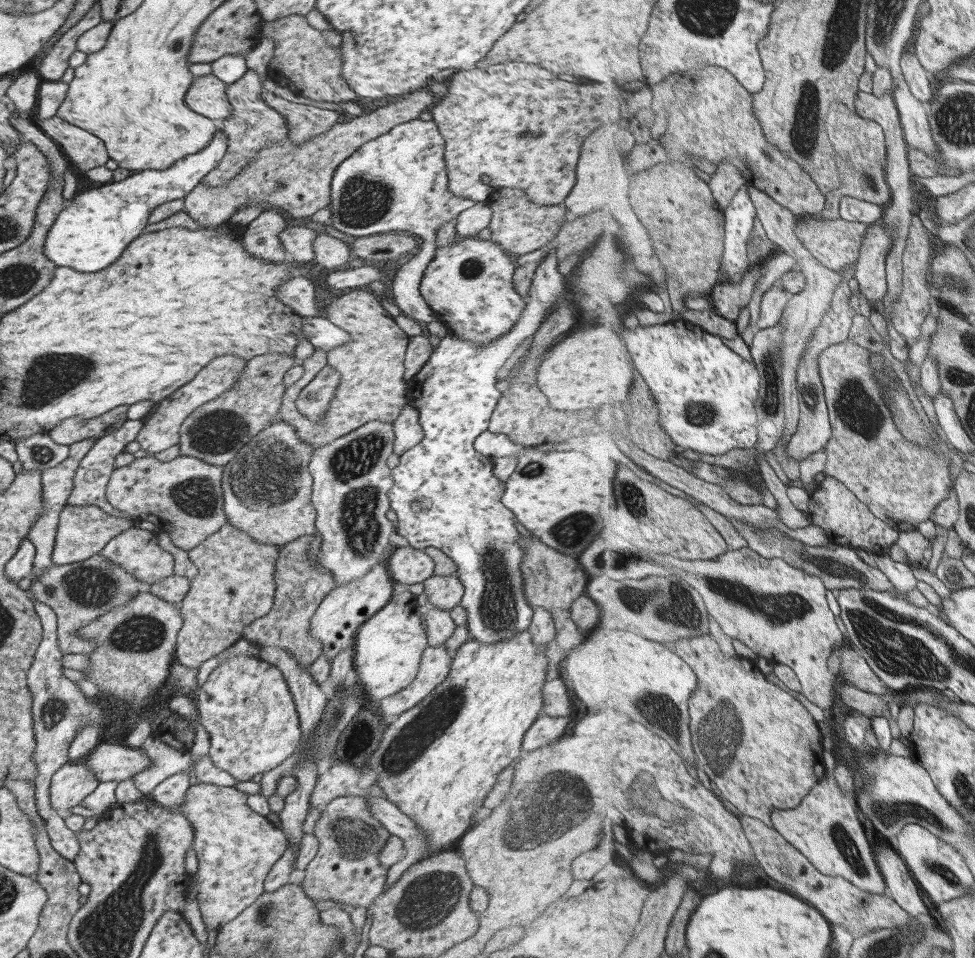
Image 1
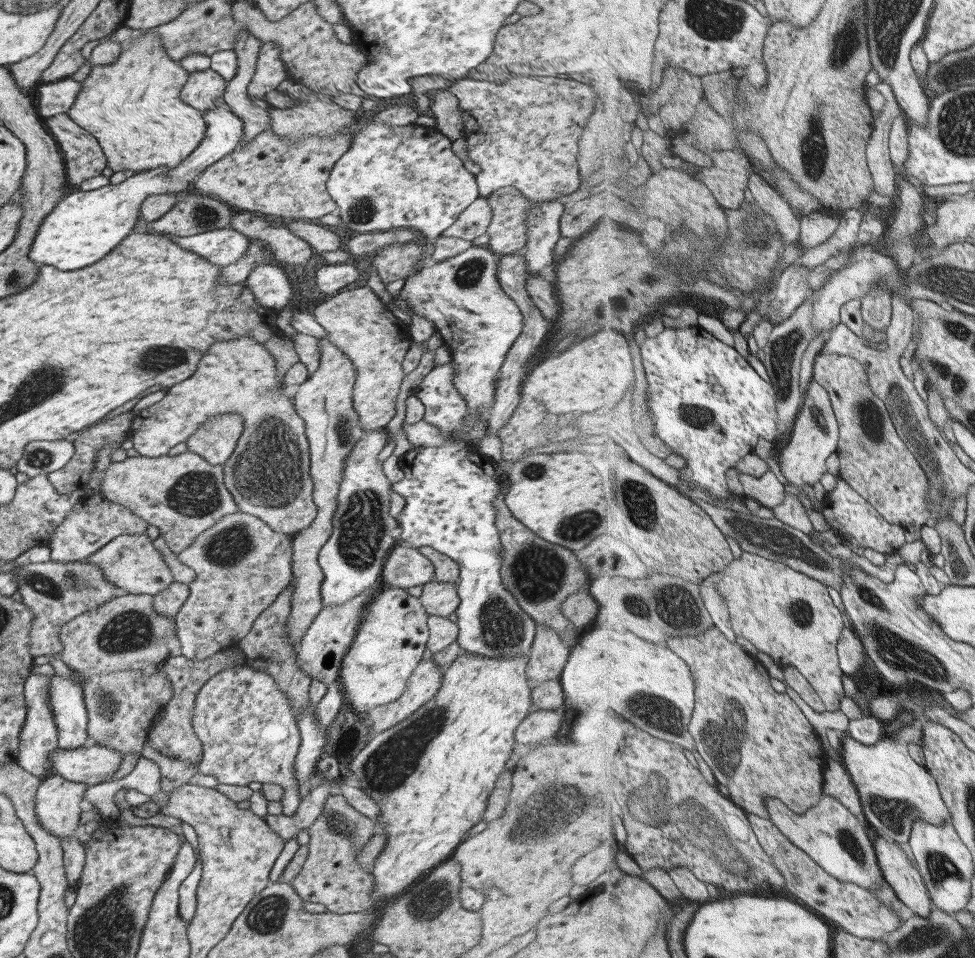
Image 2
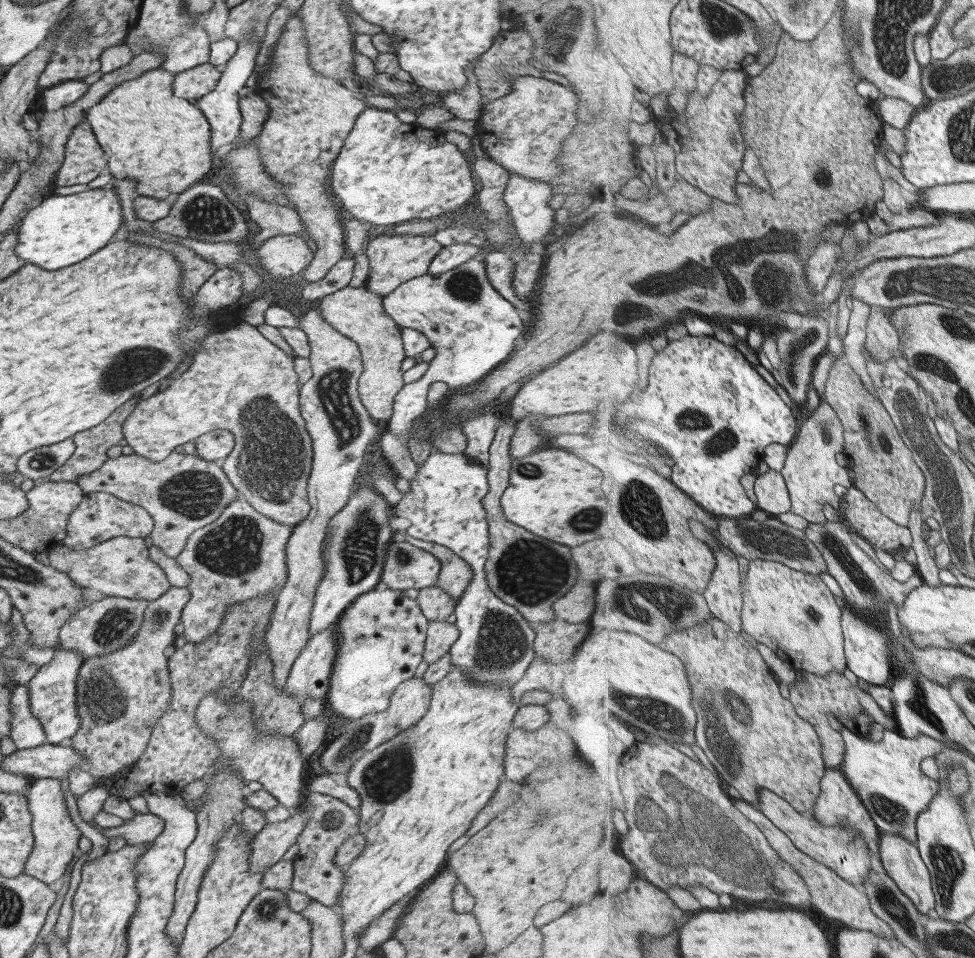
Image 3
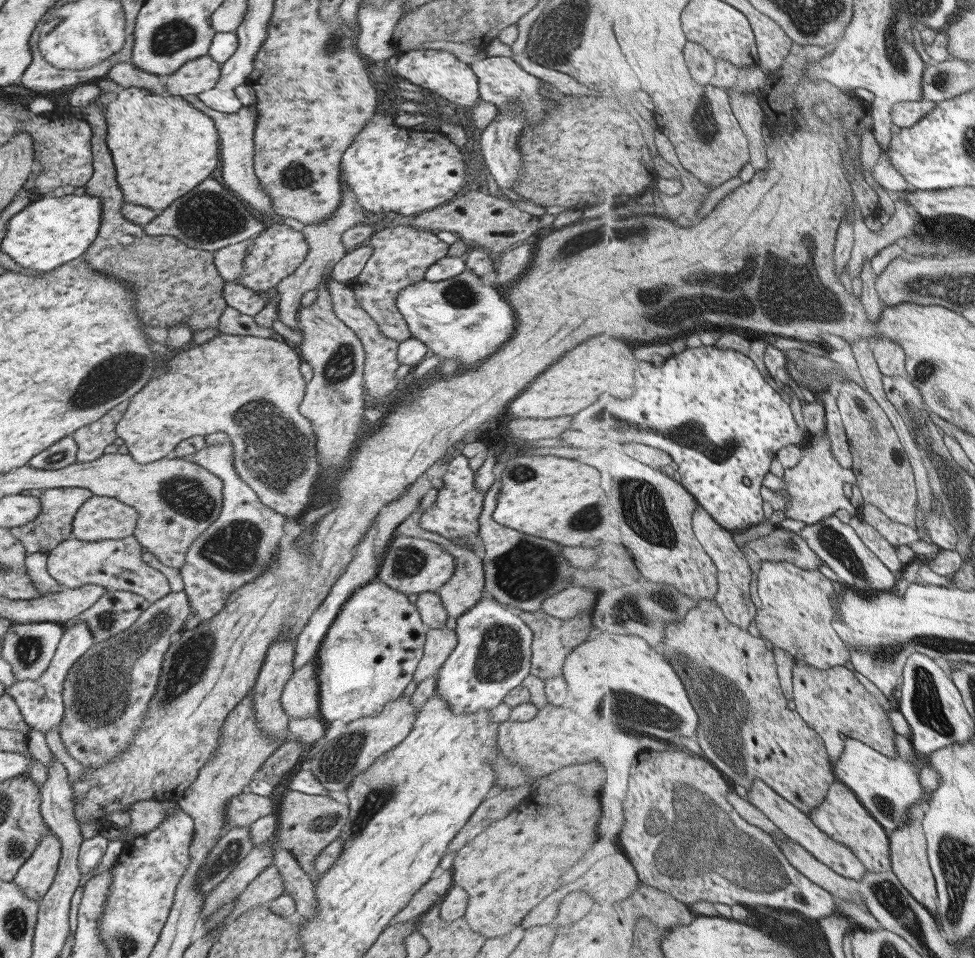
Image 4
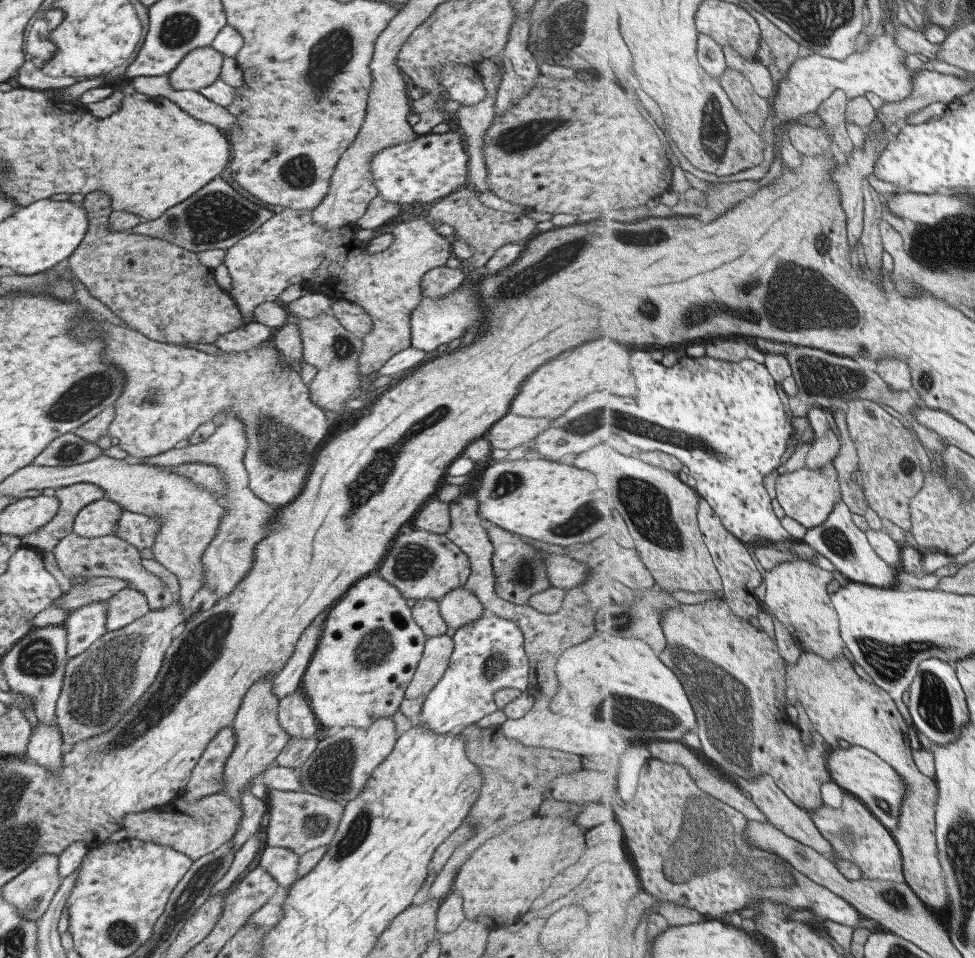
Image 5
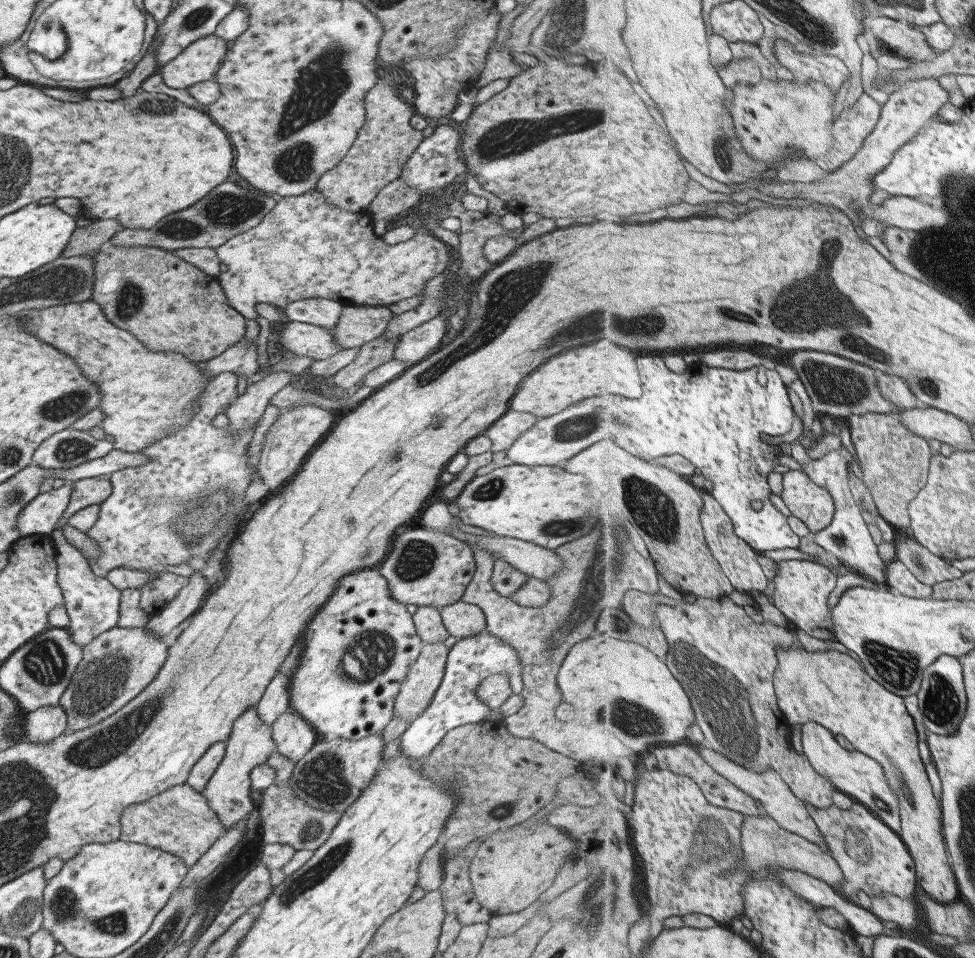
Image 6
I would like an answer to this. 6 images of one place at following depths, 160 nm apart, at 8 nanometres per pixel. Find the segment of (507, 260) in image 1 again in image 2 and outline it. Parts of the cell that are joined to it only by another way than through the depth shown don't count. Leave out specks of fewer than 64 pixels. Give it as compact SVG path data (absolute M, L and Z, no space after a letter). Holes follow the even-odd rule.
M470 246L441 262L428 262L410 277L404 279L402 288L397 292L397 301L405 301L409 311L417 317L423 317L433 325L434 332L439 334L443 345L450 352L451 365L455 371L452 385L466 402L466 415L462 424L465 439L478 452L477 443L483 439L487 427L481 419L480 412L488 412L494 401L494 387L499 367L503 365L507 351L522 330L522 317L515 303L501 290L495 278L498 254L484 246Z

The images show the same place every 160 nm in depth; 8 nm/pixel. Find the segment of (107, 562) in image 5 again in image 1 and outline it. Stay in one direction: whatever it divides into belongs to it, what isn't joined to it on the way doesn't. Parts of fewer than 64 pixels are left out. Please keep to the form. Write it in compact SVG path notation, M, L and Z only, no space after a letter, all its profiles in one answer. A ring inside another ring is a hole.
M135 525L111 538L100 550L99 554L121 566L129 572L131 577L141 581L147 588L153 583L163 580L163 578L172 576L174 569L172 555L157 546L156 537L156 532L139 529Z

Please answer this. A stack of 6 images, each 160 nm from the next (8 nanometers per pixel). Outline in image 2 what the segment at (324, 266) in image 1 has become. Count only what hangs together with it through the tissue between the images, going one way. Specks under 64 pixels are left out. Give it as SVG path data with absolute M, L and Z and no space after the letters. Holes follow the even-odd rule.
M293 219L292 222L285 222L284 226L289 232L309 244L313 249L315 258L319 257L317 253L343 248L345 236L337 236L317 222Z

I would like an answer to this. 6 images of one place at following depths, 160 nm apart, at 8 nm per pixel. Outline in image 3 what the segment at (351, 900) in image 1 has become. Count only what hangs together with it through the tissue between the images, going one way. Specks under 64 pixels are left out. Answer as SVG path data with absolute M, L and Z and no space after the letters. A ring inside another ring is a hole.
M306 790L300 807L307 815L307 822L303 831L295 837L294 845L298 849L291 853L293 864L290 889L336 910L338 894L343 886L343 873L333 864L333 856L346 838L355 834L359 812L335 798Z

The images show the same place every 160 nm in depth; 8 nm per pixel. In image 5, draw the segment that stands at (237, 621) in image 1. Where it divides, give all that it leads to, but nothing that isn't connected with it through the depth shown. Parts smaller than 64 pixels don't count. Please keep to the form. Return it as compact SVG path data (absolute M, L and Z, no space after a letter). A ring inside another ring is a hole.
M227 415L222 423L215 427L215 432L199 444L178 445L166 450L157 456L131 460L149 466L172 467L185 463L203 463L213 465L220 470L226 488L222 490L220 502L225 508L214 537L204 550L201 562L204 568L203 585L217 592L217 599L226 597L235 588L235 585L245 578L251 568L253 549L259 539L265 538L271 530L276 510L270 504L263 502L248 489L248 474L244 463L244 452L247 449L245 442L244 424L235 416Z

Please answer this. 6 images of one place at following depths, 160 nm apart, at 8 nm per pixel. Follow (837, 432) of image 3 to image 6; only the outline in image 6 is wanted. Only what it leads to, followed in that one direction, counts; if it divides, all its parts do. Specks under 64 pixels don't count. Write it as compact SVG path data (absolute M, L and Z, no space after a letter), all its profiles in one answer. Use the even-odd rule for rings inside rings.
M795 468L785 475L783 500L810 528L811 532L821 532L834 519L836 504L833 495L819 486L803 470Z

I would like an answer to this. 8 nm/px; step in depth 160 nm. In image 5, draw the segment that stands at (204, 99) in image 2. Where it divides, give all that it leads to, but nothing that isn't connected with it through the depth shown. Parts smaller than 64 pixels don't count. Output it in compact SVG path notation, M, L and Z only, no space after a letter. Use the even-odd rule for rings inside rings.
M210 45L193 47L170 70L166 77L175 90L194 90L208 87L218 78L222 54Z

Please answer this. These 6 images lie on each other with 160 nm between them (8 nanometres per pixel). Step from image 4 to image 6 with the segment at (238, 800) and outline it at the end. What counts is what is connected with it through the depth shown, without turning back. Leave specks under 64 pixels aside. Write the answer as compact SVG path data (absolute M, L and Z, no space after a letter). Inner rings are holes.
M187 783L171 786L153 798L123 808L119 818L118 840L149 846L178 857L183 865L191 867L218 840L225 831L217 815L209 809L205 797L194 792Z

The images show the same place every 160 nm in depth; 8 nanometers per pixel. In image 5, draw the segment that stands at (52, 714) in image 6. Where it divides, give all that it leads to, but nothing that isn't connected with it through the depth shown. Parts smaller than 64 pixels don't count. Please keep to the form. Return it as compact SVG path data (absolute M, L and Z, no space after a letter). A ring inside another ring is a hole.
M38 722L34 727L30 727L25 751L29 760L58 775L63 749L63 739L55 722L50 725Z

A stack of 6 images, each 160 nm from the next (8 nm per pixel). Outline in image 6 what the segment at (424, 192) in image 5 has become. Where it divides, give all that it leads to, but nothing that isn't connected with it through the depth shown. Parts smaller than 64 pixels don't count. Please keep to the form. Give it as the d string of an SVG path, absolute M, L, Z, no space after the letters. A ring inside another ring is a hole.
M449 121L435 123L433 133L417 145L417 148L409 155L407 162L402 166L399 176L402 183L421 193L430 193L453 182L455 178L464 176L466 166L463 164L458 150L459 143L459 133L453 129Z

